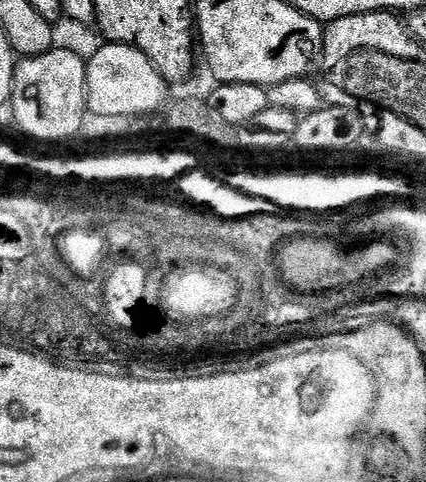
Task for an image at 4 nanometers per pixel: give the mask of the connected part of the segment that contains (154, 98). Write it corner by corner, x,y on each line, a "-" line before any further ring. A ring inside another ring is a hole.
105,43
102,49
87,61
85,99
88,112
93,117
139,117
156,114
162,108
161,99
165,89
167,90
167,83
155,71
147,55
130,45

